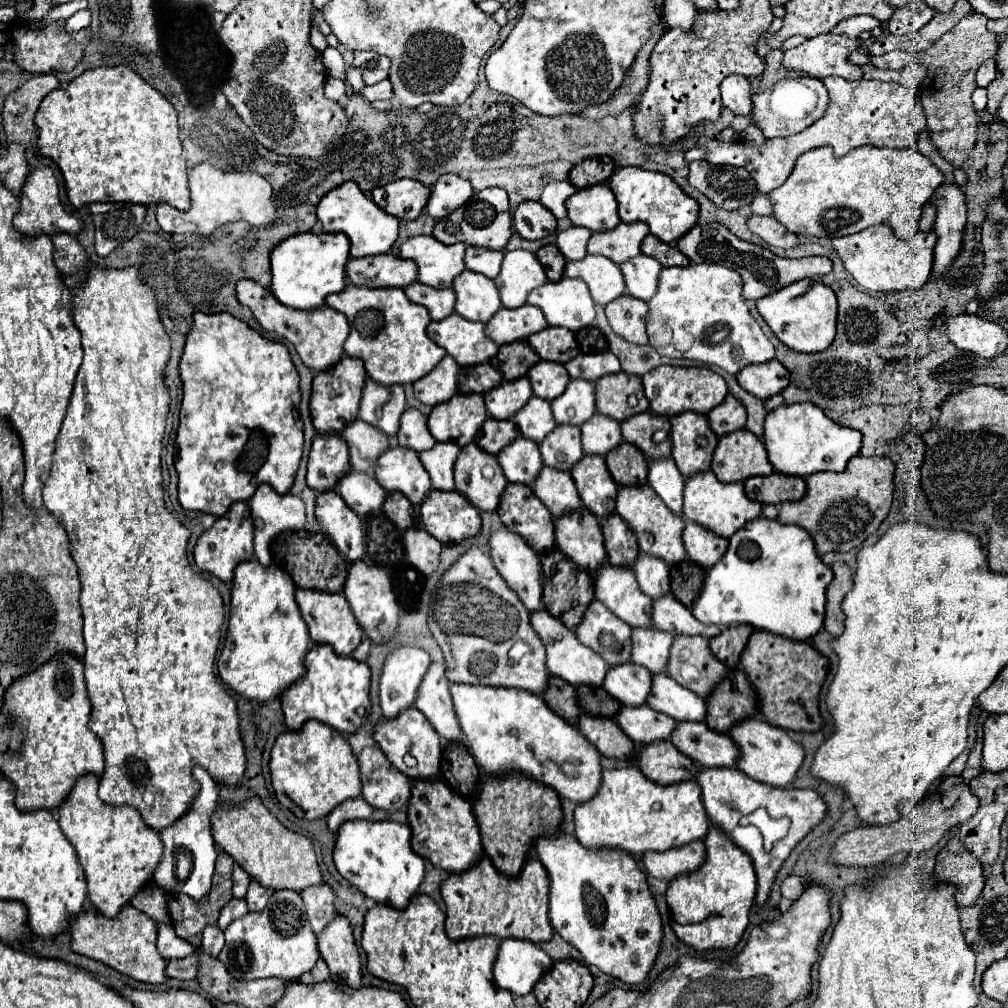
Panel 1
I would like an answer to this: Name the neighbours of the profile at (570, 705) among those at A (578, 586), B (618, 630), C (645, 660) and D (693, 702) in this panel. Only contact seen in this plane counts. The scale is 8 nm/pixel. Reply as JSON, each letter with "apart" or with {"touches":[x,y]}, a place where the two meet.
{"A":"apart","B":"apart","C":"apart","D":"apart"}

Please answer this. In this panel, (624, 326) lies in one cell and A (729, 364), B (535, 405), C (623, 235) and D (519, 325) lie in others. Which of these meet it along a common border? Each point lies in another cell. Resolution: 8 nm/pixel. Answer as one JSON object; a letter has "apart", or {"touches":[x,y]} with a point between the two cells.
{"A":{"touches":[645,323]},"B":"apart","C":"apart","D":"apart"}

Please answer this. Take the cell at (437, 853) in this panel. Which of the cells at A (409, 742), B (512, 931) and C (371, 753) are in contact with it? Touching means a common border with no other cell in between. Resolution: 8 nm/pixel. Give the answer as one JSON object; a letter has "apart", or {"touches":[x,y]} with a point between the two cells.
{"A":{"touches":[426,781]},"B":{"touches":[467,870]},"C":{"touches":[410,794]}}

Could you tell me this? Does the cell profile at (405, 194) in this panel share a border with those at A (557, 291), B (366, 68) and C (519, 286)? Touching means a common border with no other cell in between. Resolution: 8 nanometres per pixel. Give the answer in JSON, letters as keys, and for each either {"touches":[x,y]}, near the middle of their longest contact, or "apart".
{"A":"apart","B":"apart","C":"apart"}

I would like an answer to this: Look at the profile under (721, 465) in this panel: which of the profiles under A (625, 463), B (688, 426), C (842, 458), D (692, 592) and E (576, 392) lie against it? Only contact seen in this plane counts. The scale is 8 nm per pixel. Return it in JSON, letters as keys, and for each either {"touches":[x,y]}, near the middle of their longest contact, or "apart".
{"A":"apart","B":{"touches":[713,453]},"C":{"touches":[767,455]},"D":"apart","E":"apart"}

